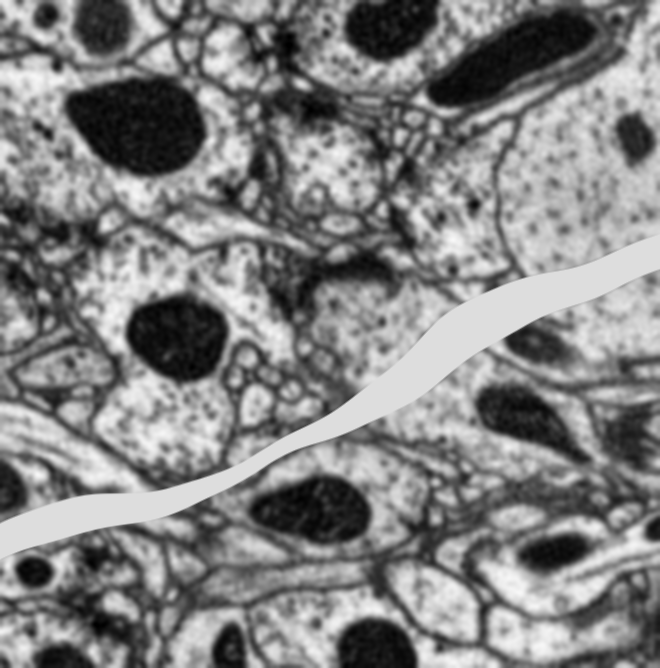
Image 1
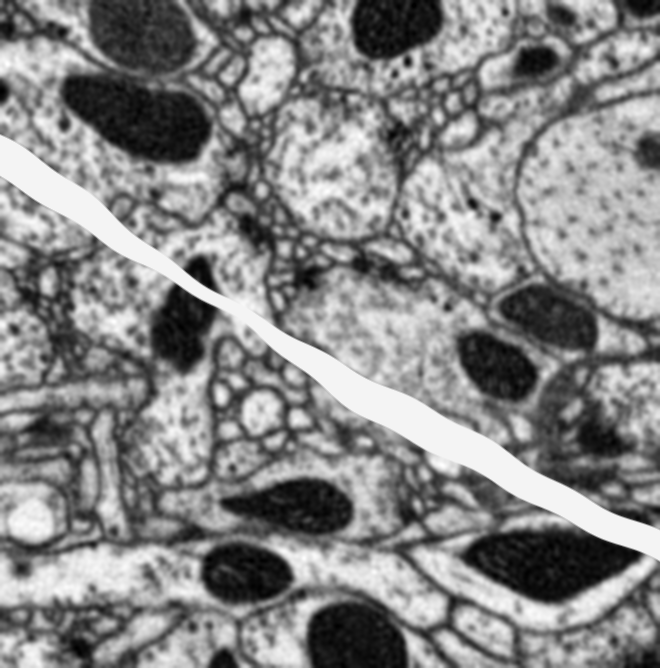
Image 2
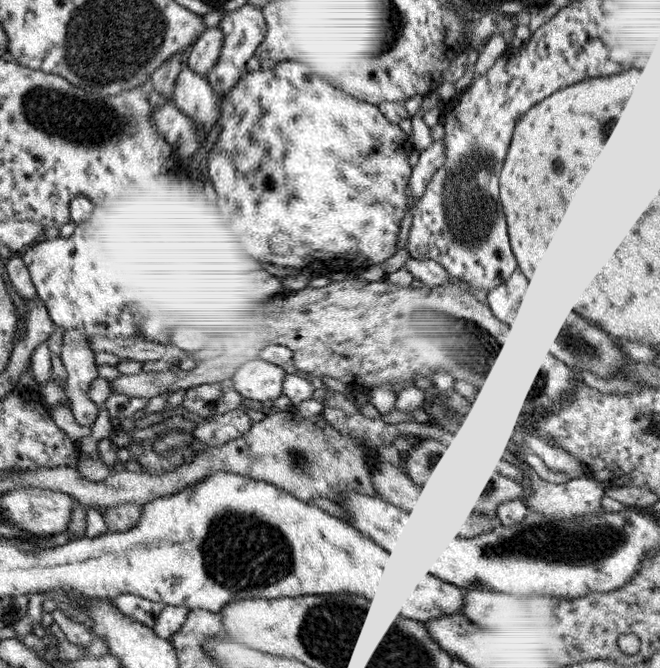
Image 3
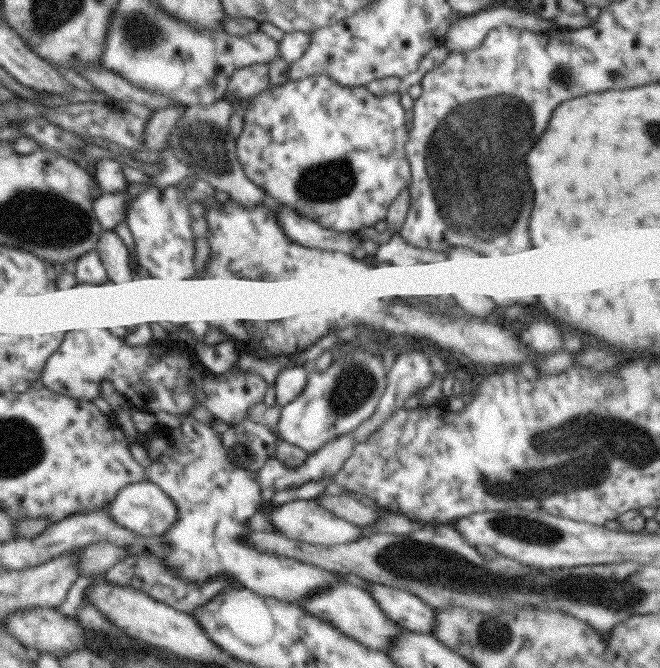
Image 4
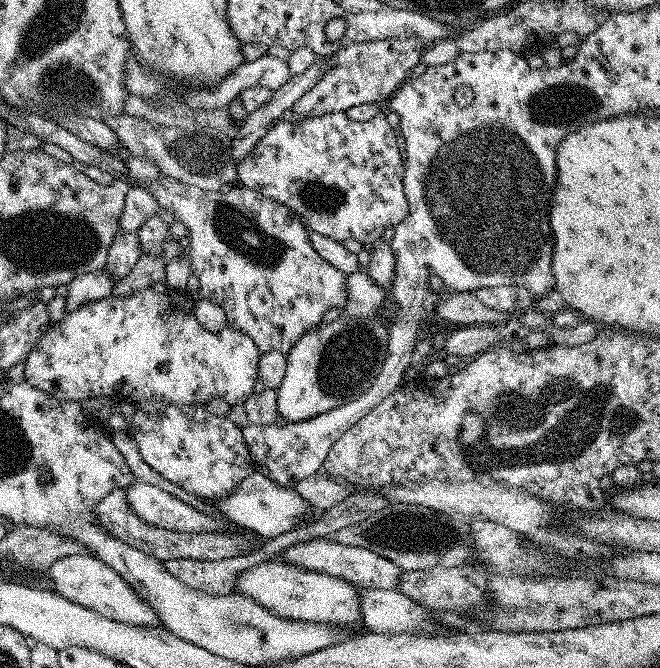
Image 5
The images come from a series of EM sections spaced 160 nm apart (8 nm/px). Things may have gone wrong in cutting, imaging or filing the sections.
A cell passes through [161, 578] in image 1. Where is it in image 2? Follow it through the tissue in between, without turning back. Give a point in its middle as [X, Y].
[110, 512]

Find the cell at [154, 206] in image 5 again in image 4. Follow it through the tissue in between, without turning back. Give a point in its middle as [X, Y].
[110, 209]

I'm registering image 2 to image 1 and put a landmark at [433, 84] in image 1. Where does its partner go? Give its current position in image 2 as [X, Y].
[442, 80]

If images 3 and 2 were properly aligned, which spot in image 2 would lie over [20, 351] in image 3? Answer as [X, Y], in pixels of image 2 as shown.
[58, 361]

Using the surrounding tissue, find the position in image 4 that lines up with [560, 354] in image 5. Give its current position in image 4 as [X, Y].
[559, 373]

